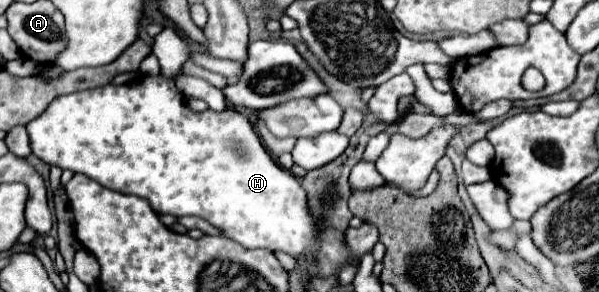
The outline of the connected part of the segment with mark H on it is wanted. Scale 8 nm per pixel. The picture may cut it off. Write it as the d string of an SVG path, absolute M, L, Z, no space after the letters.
M142 75L124 85L106 85L56 97L42 115L26 125L26 129L30 135L32 153L44 163L88 175L90 179L118 193L140 195L148 199L154 211L160 215L198 215L214 227L220 227L226 237L250 249L280 249L292 257L306 251L318 251L320 275L332 275L348 261L342 243L344 233L336 233L334 229L326 227L322 237L318 237L318 227L314 219L310 219L306 207L306 191L290 171L272 161L250 121L238 111L190 111L184 103L184 95L176 91L174 79L166 79L162 75Z

